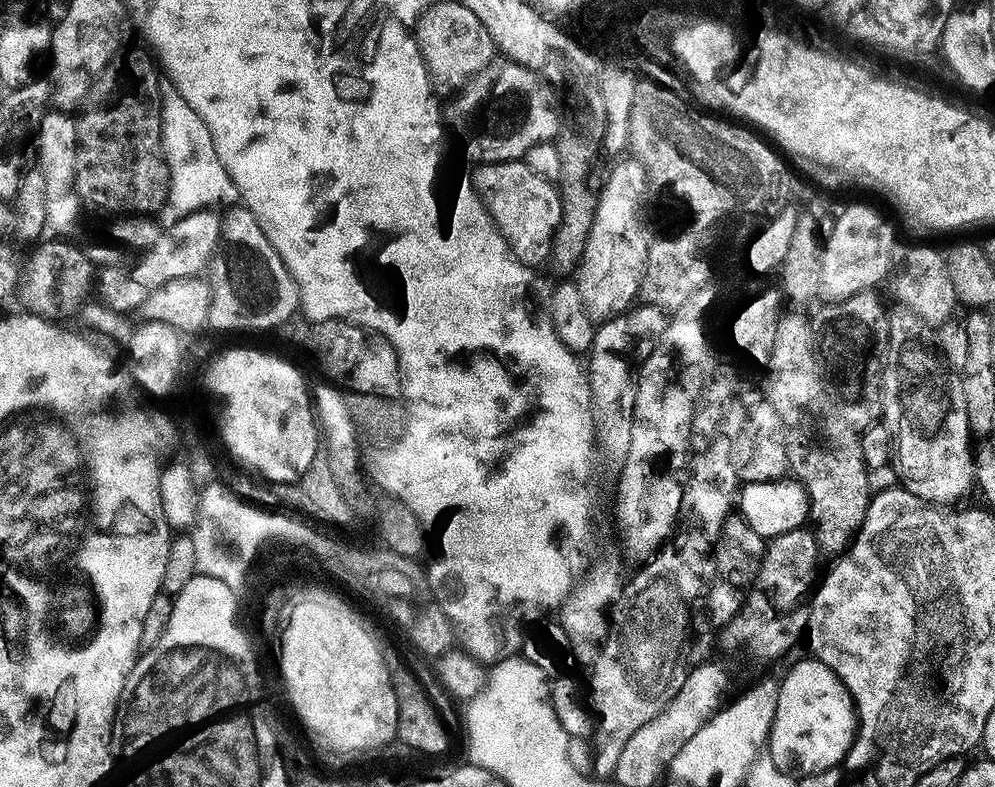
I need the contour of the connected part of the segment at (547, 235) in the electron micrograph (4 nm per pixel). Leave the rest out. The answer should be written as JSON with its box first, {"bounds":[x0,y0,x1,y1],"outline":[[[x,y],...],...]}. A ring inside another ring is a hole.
{"bounds":[470,162,564,270],"outline":[[[523,162],[481,164],[470,176],[480,201],[492,216],[492,221],[506,238],[510,250],[526,267],[540,270],[547,265],[552,251],[552,239],[564,220],[564,203],[553,181],[534,174]]]}

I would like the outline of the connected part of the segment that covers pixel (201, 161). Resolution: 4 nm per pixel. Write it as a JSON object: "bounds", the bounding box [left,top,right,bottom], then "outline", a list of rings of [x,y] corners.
{"bounds":[158,88,239,231],"outline":[[[173,88],[164,92],[163,108],[163,144],[171,172],[171,190],[168,201],[158,213],[165,231],[172,229],[192,213],[217,207],[220,202],[234,204],[239,201],[236,184],[229,172],[222,166],[217,152],[210,144],[206,124],[202,122],[196,110]]]}

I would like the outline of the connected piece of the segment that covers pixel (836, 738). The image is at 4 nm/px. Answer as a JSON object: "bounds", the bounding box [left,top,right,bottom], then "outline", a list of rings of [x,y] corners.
{"bounds":[766,658,856,770],"outline":[[[807,658],[788,672],[780,684],[778,710],[766,745],[776,765],[784,770],[827,770],[843,765],[856,741],[856,703],[834,670],[821,660]]]}

